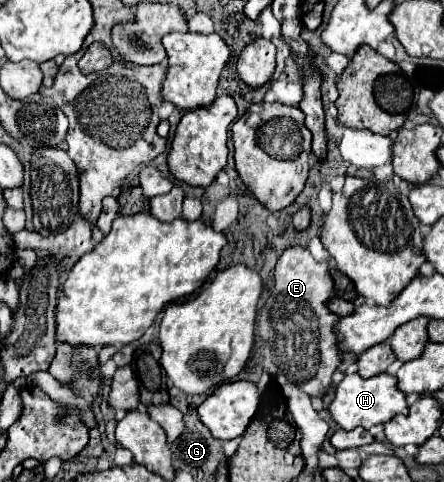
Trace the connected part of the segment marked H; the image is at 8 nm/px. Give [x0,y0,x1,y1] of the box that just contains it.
[328,372,408,430]

